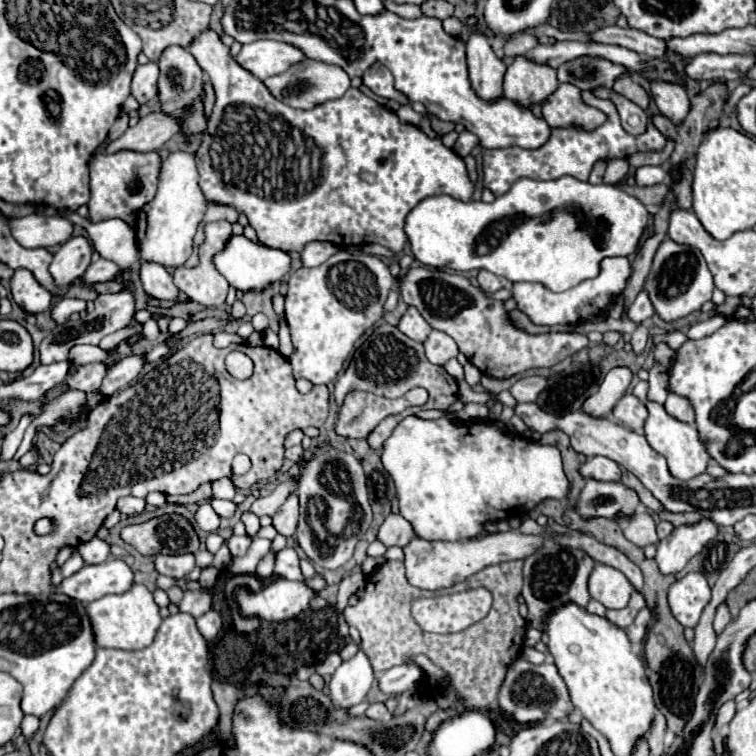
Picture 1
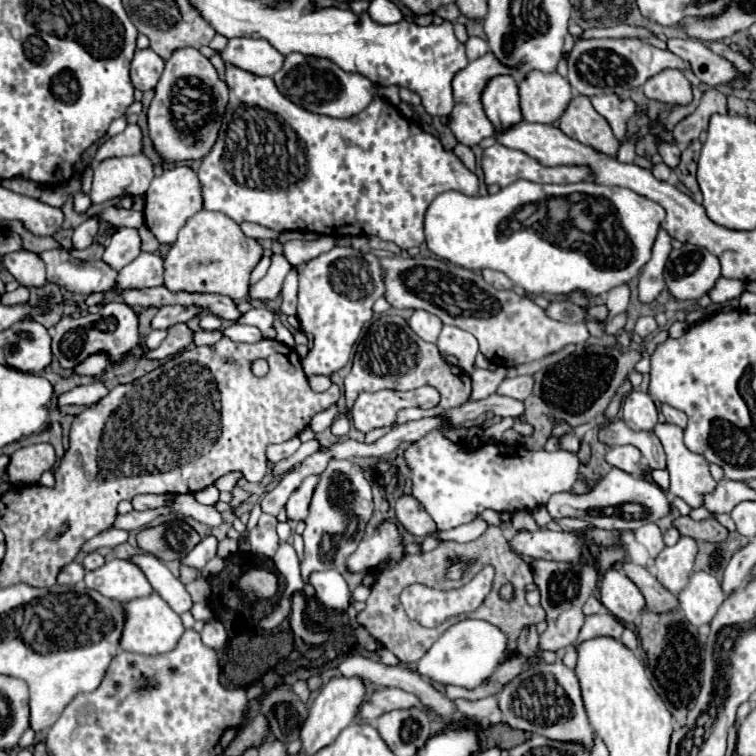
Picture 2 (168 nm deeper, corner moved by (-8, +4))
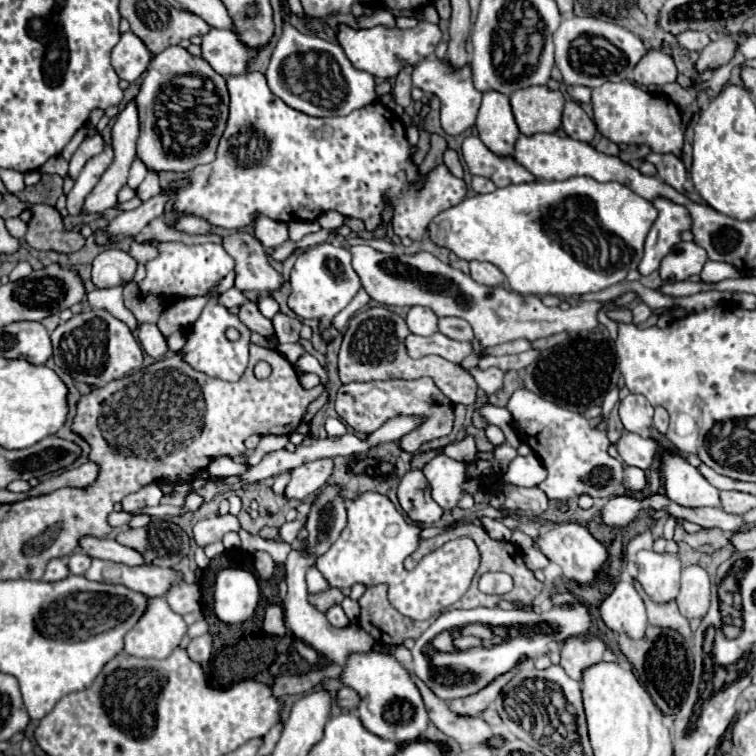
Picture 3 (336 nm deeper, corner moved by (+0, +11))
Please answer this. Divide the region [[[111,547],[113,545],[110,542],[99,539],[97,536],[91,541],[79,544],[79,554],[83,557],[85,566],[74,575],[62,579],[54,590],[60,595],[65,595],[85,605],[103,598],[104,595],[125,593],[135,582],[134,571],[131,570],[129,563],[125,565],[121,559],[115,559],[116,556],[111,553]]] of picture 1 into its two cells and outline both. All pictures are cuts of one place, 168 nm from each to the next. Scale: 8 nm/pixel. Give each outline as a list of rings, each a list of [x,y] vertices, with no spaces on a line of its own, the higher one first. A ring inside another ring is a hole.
[[[95,536],[91,541],[79,544],[79,554],[86,564],[98,564],[110,560],[114,553],[111,553],[113,545]]]
[[[121,559],[85,564],[74,575],[62,579],[55,591],[79,603],[88,604],[104,595],[125,593],[135,582],[134,571]]]

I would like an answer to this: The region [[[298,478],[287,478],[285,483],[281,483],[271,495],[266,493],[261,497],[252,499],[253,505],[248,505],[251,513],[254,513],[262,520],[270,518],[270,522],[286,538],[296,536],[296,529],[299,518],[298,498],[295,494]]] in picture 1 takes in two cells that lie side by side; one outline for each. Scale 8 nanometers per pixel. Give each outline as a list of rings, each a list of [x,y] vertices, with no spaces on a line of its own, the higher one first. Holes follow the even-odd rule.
[[[297,477],[294,479],[287,478],[287,481],[281,483],[271,495],[267,495],[266,497],[265,493],[259,498],[252,499],[251,502],[253,505],[248,505],[251,513],[254,513],[262,520],[265,519],[264,515],[267,515],[267,518],[271,518],[271,516],[278,511],[279,507],[281,507],[282,503],[285,502],[285,499],[287,499],[290,494],[296,492],[297,483]]]
[[[295,493],[290,494],[281,507],[279,507],[278,511],[271,516],[270,522],[277,530],[277,533],[281,533],[286,538],[295,537],[299,514],[297,495]]]

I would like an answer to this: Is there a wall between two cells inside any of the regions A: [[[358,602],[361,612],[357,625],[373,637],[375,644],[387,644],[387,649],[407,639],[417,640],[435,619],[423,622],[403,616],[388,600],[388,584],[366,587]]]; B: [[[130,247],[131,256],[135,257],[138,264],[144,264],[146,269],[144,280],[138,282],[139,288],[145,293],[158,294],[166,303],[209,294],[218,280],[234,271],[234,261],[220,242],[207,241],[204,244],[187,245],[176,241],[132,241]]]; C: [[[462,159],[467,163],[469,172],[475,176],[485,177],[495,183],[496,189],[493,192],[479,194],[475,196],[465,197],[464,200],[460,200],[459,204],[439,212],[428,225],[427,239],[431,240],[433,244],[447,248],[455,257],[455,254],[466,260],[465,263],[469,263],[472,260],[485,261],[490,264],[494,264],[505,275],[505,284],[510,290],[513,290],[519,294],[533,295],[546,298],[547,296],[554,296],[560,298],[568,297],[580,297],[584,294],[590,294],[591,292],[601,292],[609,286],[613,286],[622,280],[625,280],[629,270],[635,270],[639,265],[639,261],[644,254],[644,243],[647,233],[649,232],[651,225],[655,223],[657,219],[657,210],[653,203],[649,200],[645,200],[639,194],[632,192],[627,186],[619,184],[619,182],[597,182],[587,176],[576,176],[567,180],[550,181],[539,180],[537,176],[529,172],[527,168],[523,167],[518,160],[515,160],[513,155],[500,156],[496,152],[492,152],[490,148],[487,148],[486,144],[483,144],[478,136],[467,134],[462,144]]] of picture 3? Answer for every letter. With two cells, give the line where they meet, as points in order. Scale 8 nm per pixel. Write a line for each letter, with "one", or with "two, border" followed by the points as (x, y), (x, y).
A: one
B: two, border (157, 242), (158, 254), (145, 265)
C: two, border (537, 179), (534, 181), (508, 183), (496, 187)

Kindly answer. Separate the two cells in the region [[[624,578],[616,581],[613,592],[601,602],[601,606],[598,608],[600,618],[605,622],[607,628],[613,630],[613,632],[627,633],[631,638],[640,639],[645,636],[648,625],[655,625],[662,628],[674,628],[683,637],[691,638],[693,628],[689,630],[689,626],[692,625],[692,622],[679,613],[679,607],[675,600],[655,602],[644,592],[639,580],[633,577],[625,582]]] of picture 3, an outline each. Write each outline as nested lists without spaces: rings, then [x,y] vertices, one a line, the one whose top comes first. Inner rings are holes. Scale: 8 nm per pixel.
[[[622,577],[616,581],[613,592],[601,602],[598,612],[602,621],[605,622],[606,627],[613,630],[613,632],[619,634],[627,633],[631,638],[640,639],[645,636],[646,628],[648,628],[646,607],[640,594],[635,590],[631,579],[625,582],[624,578]]]
[[[633,577],[631,581],[645,604],[648,625],[655,625],[662,628],[674,628],[674,630],[677,630],[683,637],[691,638],[693,628],[689,630],[689,626],[692,625],[692,622],[679,613],[679,607],[675,600],[661,603],[655,602],[644,592],[639,580]]]

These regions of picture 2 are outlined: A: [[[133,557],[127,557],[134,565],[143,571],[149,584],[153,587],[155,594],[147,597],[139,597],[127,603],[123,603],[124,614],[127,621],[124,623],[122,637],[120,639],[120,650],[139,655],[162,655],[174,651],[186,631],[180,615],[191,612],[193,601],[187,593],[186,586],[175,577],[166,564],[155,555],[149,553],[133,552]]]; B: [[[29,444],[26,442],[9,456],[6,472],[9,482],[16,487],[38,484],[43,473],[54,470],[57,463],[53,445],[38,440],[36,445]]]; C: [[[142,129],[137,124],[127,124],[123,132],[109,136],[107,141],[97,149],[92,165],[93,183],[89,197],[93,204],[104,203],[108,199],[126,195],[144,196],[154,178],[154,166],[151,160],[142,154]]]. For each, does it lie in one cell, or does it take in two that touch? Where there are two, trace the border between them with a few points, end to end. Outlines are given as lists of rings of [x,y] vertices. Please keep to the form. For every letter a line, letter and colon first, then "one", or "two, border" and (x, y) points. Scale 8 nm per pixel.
A: two, border (155, 592), (167, 604), (179, 616)
B: one
C: two, border (141, 154), (112, 156), (93, 163)

